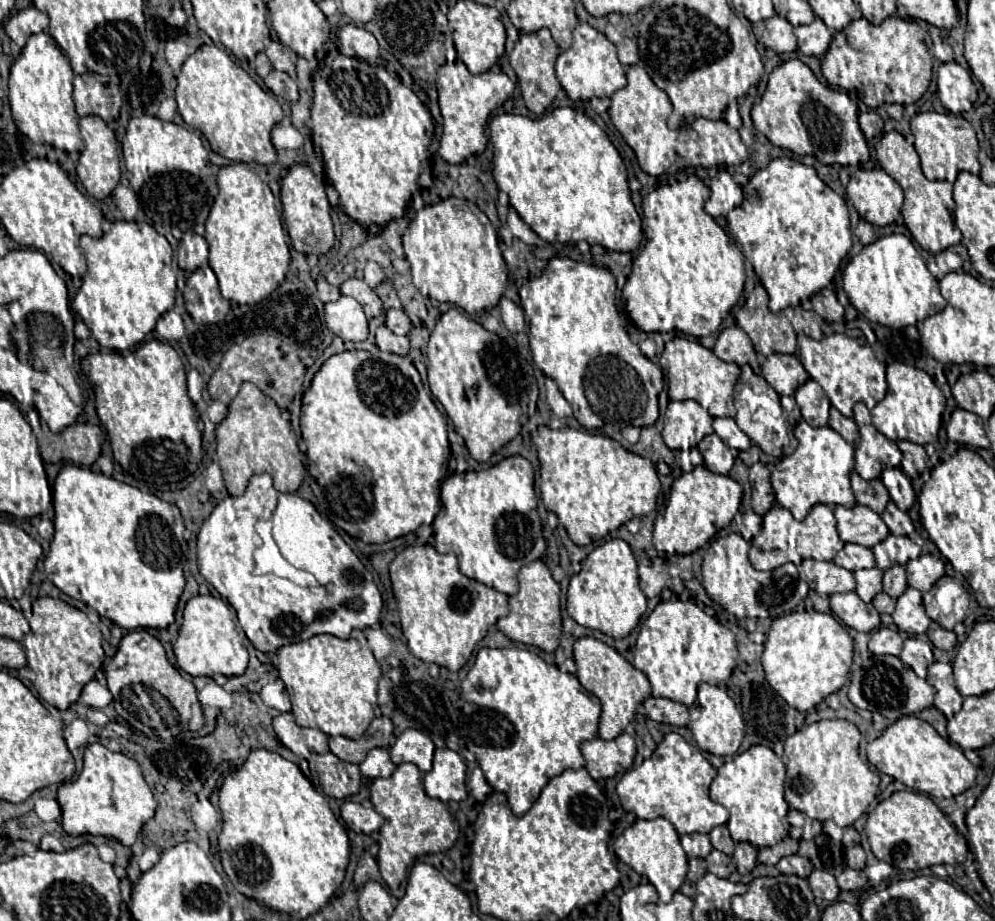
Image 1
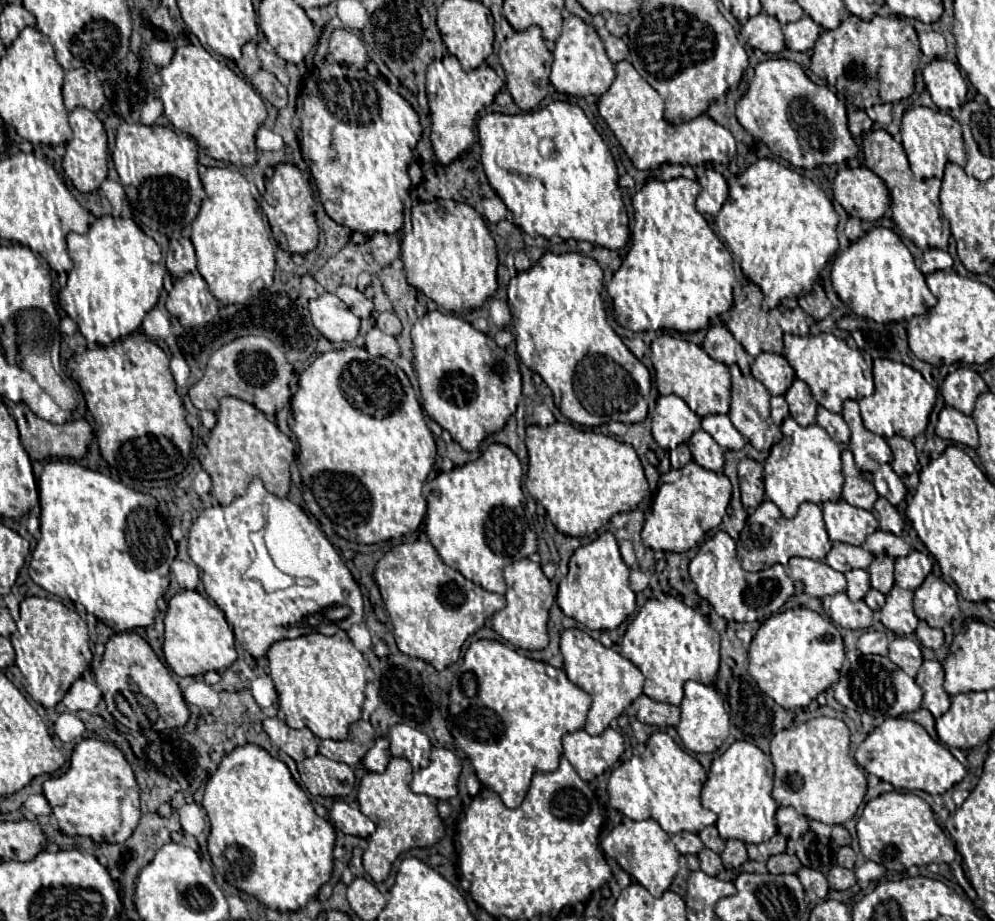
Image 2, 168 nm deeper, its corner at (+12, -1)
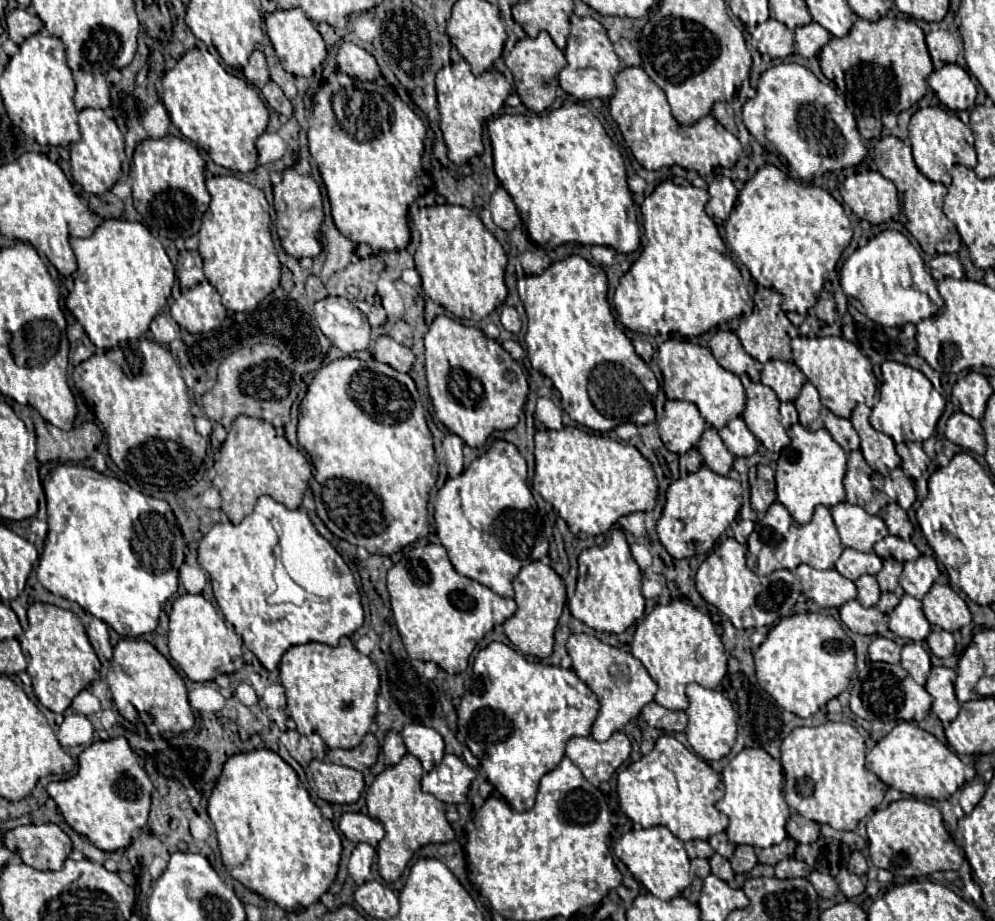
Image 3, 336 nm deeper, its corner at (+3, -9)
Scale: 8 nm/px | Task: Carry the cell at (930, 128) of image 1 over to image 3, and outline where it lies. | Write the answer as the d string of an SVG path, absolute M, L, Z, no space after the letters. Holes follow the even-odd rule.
M924 107L918 109L908 125L910 131L910 143L914 151L914 161L918 169L930 179L940 181L944 185L950 185L948 167L960 163L964 167L976 167L976 151L974 151L974 135L968 125L964 125L956 115L950 115L948 111L940 107Z

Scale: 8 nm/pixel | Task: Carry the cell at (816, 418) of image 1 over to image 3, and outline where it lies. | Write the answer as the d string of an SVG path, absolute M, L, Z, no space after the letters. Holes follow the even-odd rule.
M804 383L802 391L800 391L800 397L794 401L796 405L796 411L800 415L800 423L806 427L806 429L822 429L824 423L822 423L822 417L820 417L820 409L822 409L822 403L820 403L820 397L818 397L818 391L812 383Z

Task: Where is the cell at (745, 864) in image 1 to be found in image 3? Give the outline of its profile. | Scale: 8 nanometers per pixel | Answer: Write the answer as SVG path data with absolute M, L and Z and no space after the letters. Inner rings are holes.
M738 845L736 853L730 859L734 873L750 873L756 867L756 863L758 863L758 859L756 859L754 847L750 847L750 845Z

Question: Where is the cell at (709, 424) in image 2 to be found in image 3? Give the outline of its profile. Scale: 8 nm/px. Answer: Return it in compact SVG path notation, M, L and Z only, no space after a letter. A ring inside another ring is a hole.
M736 417L734 421L730 421L726 427L720 429L720 437L724 441L724 445L736 455L736 457L750 457L756 453L758 449L758 441L756 437L750 433L750 429L746 427L742 417Z

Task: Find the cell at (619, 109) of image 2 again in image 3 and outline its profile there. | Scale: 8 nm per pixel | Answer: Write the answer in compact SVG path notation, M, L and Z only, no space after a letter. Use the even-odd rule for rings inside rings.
M624 67L616 77L616 93L610 99L610 113L618 123L624 141L632 149L636 161L650 171L660 167L680 165L684 169L694 169L700 177L710 175L716 167L734 167L742 145L740 141L726 131L712 115L698 119L698 123L686 127L680 125L666 101L664 91L646 75L642 67Z

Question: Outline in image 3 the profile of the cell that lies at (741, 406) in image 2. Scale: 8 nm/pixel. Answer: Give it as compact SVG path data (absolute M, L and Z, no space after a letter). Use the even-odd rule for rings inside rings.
M742 375L740 381L746 389L746 411L742 419L766 449L780 453L790 445L790 437L780 423L780 401L776 393L762 383L750 383L746 375Z

